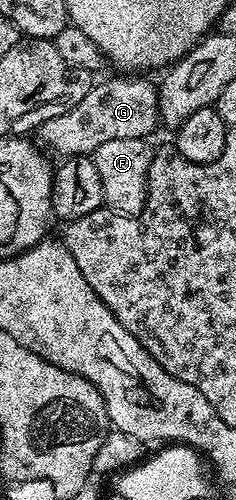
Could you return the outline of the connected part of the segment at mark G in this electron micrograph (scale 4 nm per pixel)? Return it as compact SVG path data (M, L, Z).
M144 77L120 78L124 79L93 82L82 101L72 103L64 109L69 111L64 111L61 115L50 116L36 131L35 138L39 146L49 152L52 150L59 157L91 156L98 145L103 145L106 141L123 141L126 137L147 140L148 134L160 123L157 84L147 83Z

